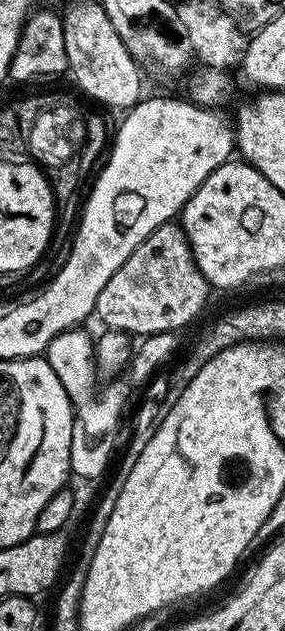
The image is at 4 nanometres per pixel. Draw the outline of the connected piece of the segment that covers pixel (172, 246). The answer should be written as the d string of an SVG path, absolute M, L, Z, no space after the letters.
M168 223L157 227L144 241L121 263L121 267L105 283L101 295L97 295L94 316L100 317L108 329L125 331L132 335L150 335L155 333L175 333L183 329L207 305L209 286L205 275L197 267L195 257L191 253L191 244L183 234L182 224Z

